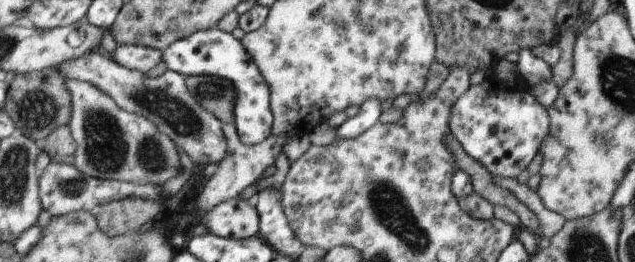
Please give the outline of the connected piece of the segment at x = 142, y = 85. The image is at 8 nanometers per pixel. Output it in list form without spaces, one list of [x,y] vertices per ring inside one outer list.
[[[103,51],[88,52],[76,60],[68,60],[66,64],[61,64],[58,70],[65,78],[92,82],[96,88],[100,88],[112,100],[117,101],[126,112],[134,112],[150,119],[150,122],[154,122],[154,126],[162,134],[170,136],[178,148],[182,148],[198,167],[205,166],[213,170],[224,160],[228,146],[222,130],[223,122],[198,104],[198,100],[186,88],[186,76],[180,72],[168,69],[158,78],[148,78],[139,70],[130,70],[118,64]]]

